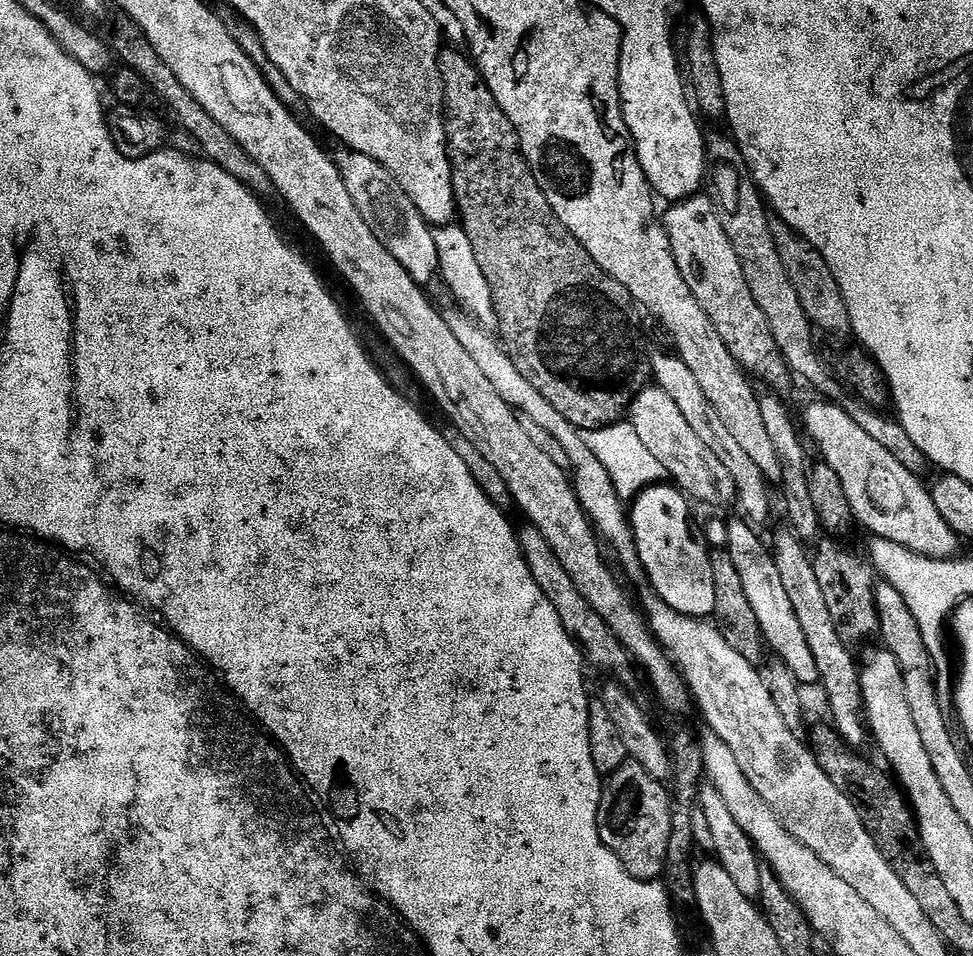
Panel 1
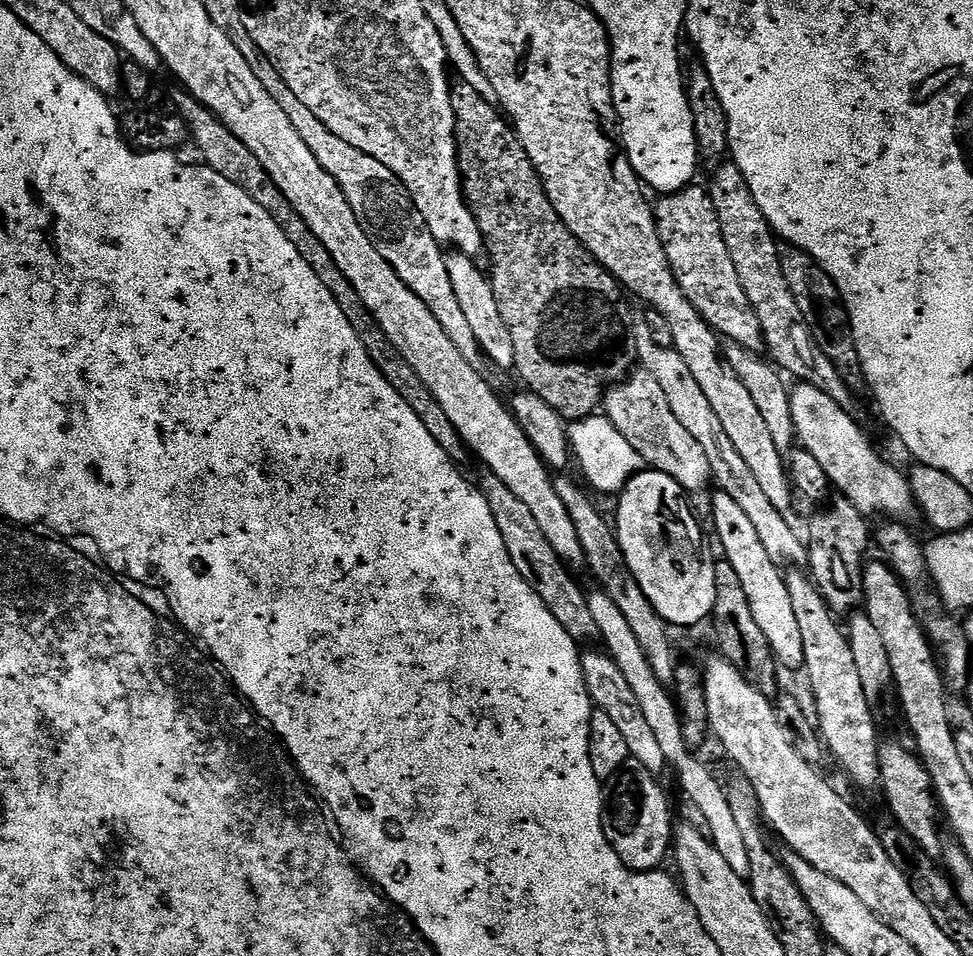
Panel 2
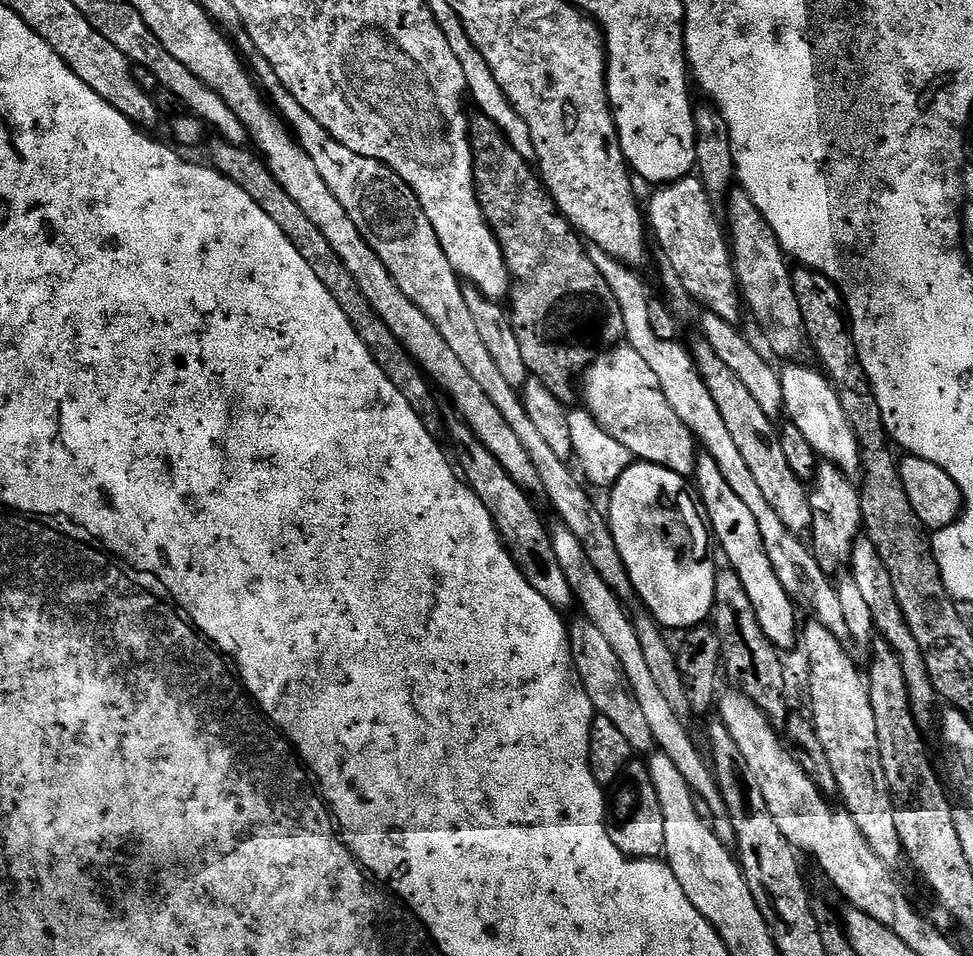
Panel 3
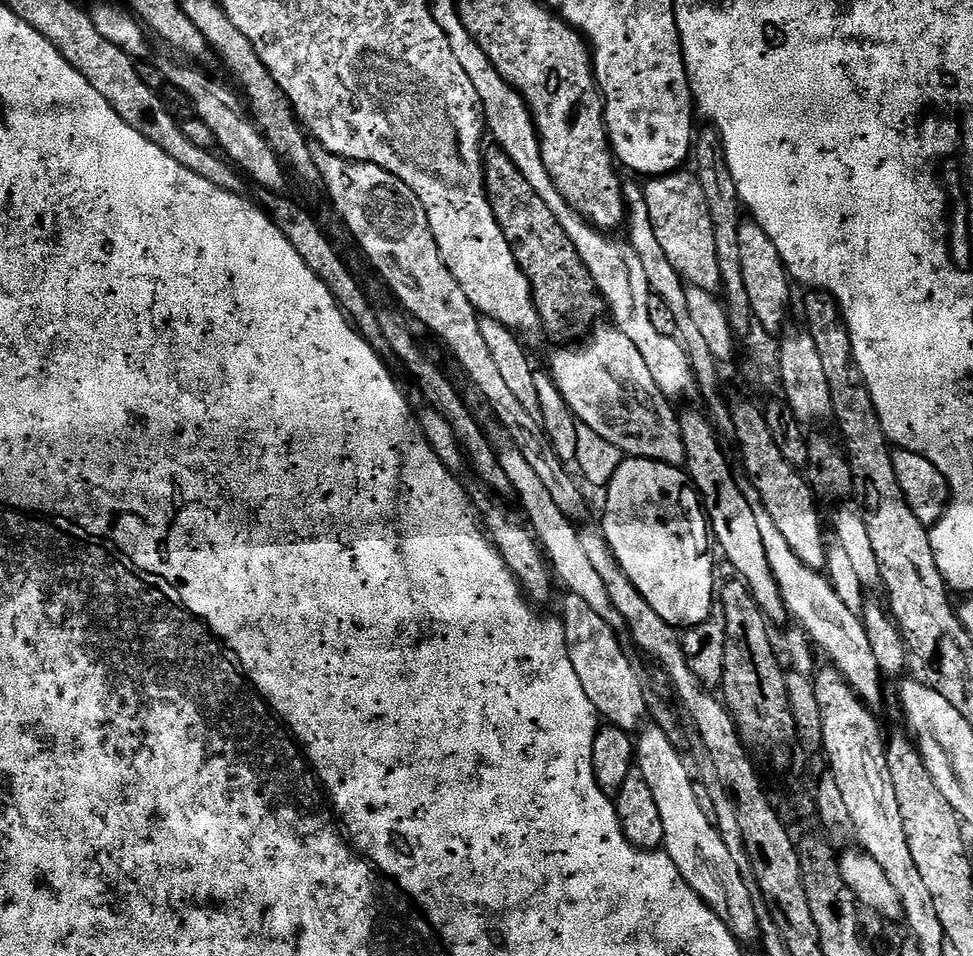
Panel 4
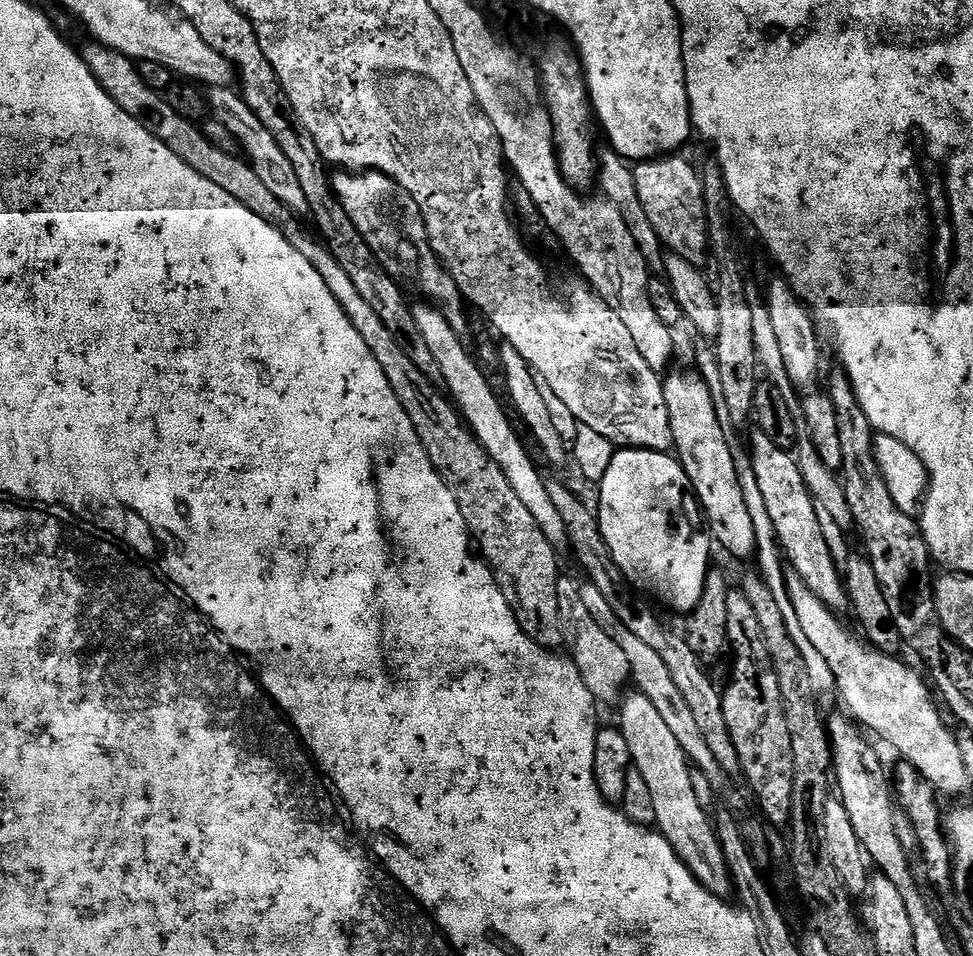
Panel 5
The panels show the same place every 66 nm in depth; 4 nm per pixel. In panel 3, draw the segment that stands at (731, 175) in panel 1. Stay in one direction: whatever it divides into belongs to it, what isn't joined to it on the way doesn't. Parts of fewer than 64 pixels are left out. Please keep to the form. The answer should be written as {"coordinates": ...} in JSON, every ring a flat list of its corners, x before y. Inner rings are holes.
{"coordinates":[[736,186,728,193,727,208,726,232,730,237,732,265,740,284,743,303,750,316,752,312,757,326,764,331,764,340,772,347,771,355,781,356,784,362,799,361,804,355,809,355,810,345,798,298,794,298,793,269,788,268,786,253,781,250,766,218,762,218,762,210,754,206,750,194,746,194,743,188]]}

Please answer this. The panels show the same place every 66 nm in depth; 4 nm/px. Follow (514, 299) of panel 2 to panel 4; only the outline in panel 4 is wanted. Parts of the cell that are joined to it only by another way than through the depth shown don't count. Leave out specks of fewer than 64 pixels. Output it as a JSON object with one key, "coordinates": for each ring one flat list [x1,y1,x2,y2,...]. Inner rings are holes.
{"coordinates":[[492,146,492,149,489,147,484,153,484,185,488,201,494,210,494,218,498,226,502,226,502,234,506,234,506,242,510,242,514,250,514,258,530,282,532,301,536,304,543,331,557,336,560,342,571,341,568,340,571,336,583,337,597,323,595,320,600,315,605,315,604,296,596,289,594,278,590,278,590,270,586,270,582,258,578,258,574,242,566,238,566,230,562,230,562,226,554,218,554,210,550,210,550,206,546,206,546,202,542,202,542,198,534,194,534,186,526,182,522,170,518,170,518,166,510,162,508,155,499,146]]}

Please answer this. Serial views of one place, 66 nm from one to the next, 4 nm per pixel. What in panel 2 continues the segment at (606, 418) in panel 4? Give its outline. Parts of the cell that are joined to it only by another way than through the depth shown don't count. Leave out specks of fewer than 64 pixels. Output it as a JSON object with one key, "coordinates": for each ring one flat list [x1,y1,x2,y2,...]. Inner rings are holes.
{"coordinates":[[636,370,623,382,608,389,603,407,606,415,634,450,644,459,649,469,665,472,672,476,684,488,685,493,700,492,714,480,712,460,702,450,698,438,690,435,690,430,674,418,674,410,670,410,670,402,666,402,666,394,662,394,662,386,649,372]]}

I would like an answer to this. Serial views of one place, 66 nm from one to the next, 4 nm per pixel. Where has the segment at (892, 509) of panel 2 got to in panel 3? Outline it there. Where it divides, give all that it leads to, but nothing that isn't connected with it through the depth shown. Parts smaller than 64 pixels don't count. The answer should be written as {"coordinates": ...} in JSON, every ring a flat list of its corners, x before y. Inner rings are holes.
{"coordinates":[[792,362,785,368,788,369,780,372,780,381,787,419,798,426,798,430,802,430,806,442,814,446,821,461,836,464,849,478,859,477,862,472,860,443,846,419,846,410,842,410,842,402,832,387,832,381,819,367,807,368,804,362]]}

